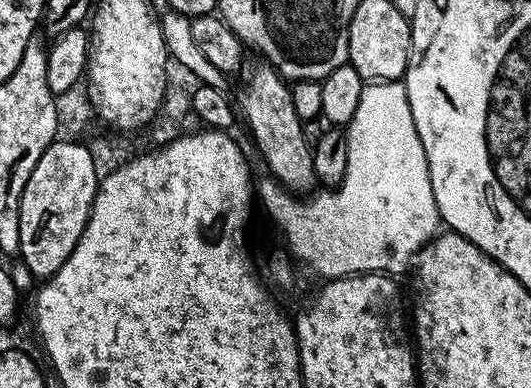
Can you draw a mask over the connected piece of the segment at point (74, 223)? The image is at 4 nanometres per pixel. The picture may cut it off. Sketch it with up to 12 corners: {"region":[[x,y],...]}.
{"region":[[54,140],[20,199],[20,261],[49,279],[72,255],[99,179]]}

